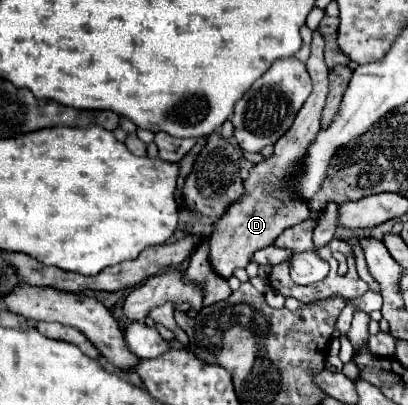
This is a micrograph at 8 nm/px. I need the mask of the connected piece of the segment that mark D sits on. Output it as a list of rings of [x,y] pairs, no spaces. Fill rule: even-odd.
[[[318,29],[314,31],[312,53],[310,53],[310,59],[306,61],[306,69],[312,77],[314,87],[312,87],[310,97],[298,111],[294,125],[290,127],[286,135],[278,139],[278,143],[274,145],[274,155],[250,169],[250,175],[244,181],[244,195],[230,205],[230,209],[220,217],[220,221],[216,223],[210,235],[210,263],[214,271],[226,279],[232,275],[236,267],[246,267],[254,251],[272,245],[274,239],[284,229],[298,225],[300,221],[308,217],[318,219],[318,213],[312,213],[304,201],[280,199],[280,197],[290,197],[286,191],[286,175],[294,171],[296,163],[306,153],[308,143],[314,139],[316,131],[320,129],[320,113],[322,113],[322,107],[328,95],[328,67],[324,61],[324,37],[320,37]]]

